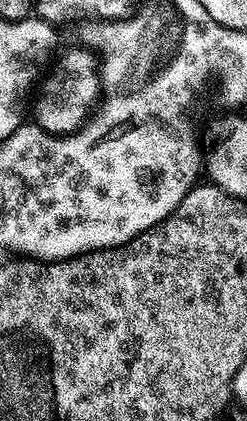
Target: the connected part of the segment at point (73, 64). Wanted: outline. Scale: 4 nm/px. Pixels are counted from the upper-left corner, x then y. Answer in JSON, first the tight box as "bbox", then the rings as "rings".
{"bbox":[33,49,101,135],"rings":[[[71,49],[59,62],[57,61],[50,66],[49,72],[38,86],[37,96],[34,98],[36,101],[33,121],[46,133],[72,135],[79,132],[88,120],[87,108],[91,104],[94,106],[100,100],[101,73],[97,63],[95,67],[94,55],[87,49]]]}

